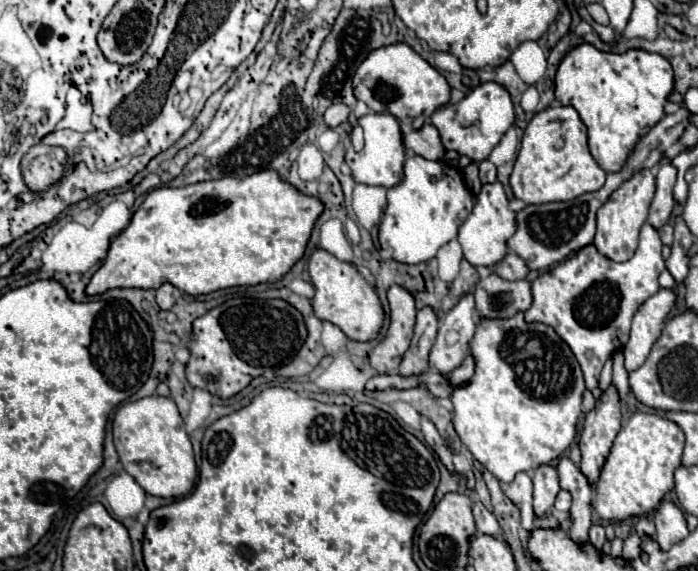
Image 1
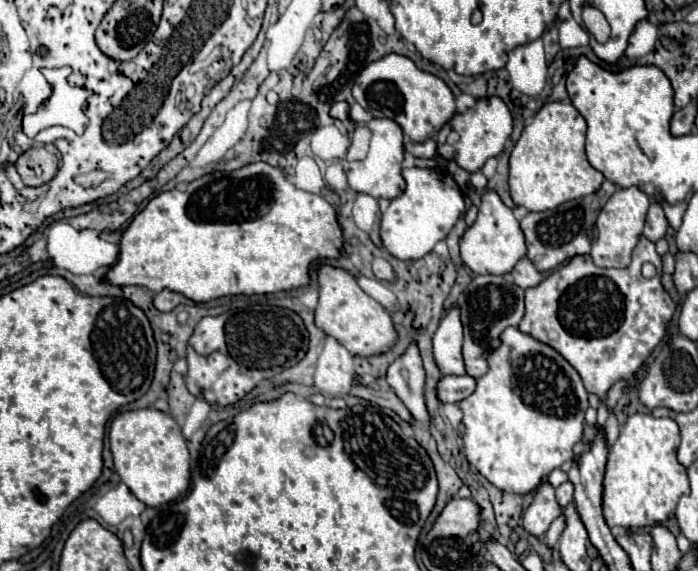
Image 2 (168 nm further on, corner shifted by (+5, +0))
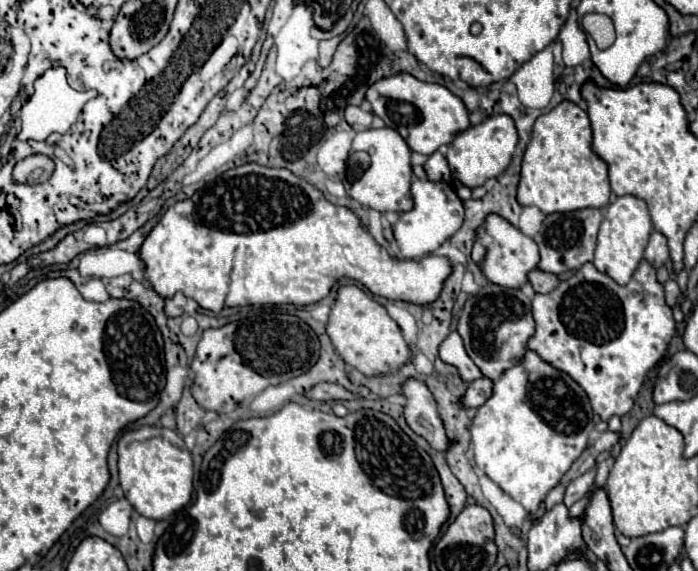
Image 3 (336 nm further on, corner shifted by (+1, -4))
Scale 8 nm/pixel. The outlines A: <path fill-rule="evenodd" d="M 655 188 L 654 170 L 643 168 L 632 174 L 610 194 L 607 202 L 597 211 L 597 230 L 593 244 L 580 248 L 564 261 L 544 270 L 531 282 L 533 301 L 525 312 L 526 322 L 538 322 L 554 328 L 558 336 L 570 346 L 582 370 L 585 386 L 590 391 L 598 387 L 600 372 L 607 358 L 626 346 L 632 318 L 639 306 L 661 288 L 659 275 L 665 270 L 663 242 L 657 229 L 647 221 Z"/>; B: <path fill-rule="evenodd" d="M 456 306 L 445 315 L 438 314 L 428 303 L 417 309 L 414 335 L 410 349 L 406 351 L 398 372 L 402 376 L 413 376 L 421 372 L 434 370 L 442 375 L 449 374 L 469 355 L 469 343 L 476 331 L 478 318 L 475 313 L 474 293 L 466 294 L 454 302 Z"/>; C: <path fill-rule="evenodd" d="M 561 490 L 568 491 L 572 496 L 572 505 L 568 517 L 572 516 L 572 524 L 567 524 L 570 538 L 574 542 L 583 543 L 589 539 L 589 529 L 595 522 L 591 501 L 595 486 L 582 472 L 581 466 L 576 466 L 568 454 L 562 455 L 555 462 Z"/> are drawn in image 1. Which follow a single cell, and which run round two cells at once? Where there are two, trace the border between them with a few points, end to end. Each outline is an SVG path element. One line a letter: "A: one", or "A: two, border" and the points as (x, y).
A: two, border (647, 221), (639, 229), (635, 250), (624, 261), (614, 261), (607, 257), (593, 242)
B: two, border (440, 316), (437, 334), (428, 354), (428, 365), (431, 368)
C: one

